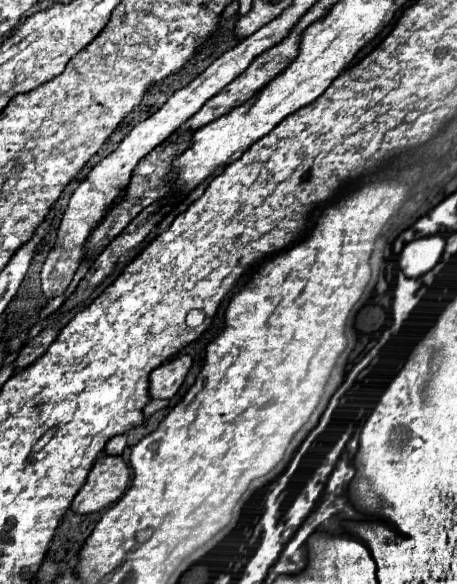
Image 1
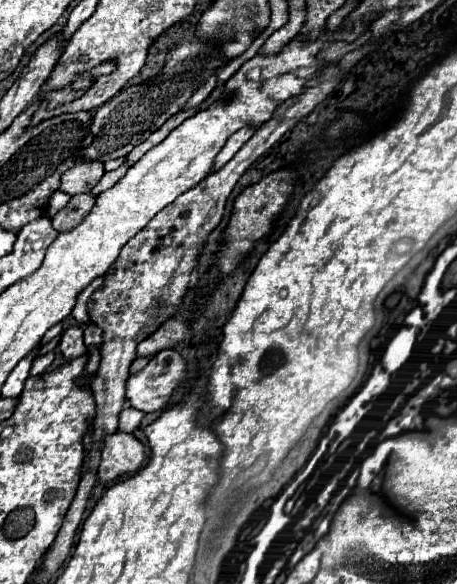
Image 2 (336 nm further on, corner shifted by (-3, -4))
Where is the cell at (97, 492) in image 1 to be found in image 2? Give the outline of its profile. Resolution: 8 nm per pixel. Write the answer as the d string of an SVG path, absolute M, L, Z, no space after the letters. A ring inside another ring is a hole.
M113 432L111 436L103 436L101 444L101 464L99 464L99 480L115 482L119 478L135 474L143 464L145 452L143 444L127 432Z

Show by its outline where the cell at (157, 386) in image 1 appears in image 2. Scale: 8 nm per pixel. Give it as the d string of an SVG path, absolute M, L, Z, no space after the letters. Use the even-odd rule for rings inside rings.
M161 350L149 364L129 376L125 398L135 410L157 412L185 378L185 360L175 350Z

